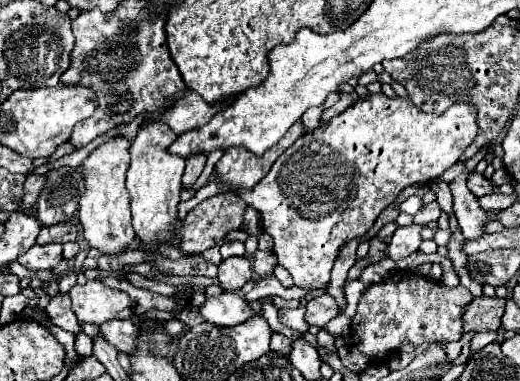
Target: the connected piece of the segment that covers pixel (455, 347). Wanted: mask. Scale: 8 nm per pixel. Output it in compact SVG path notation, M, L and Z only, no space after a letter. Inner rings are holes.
M470 331L469 333L464 334L459 341L446 342L439 340L435 341L434 343L437 343L442 347L447 360L455 361L460 356L462 347L466 344L469 344L475 334L475 332Z

